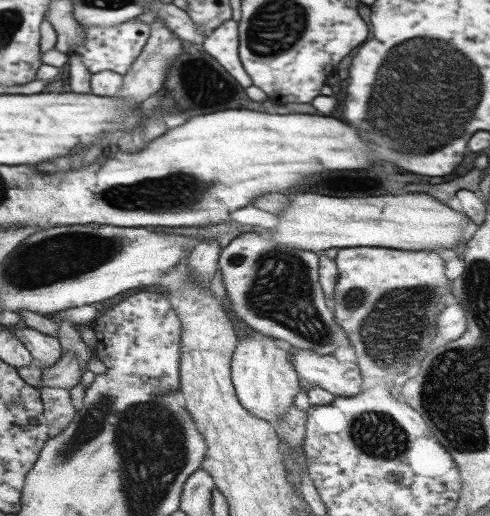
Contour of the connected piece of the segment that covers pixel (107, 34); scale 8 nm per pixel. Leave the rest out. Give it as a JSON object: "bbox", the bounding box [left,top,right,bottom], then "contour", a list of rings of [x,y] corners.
{"bbox":[75,18,150,74],"contour":[[[137,18],[129,19],[121,25],[109,27],[107,25],[101,27],[100,25],[80,25],[87,33],[87,40],[83,45],[79,45],[75,49],[75,53],[79,53],[81,59],[85,59],[87,69],[93,74],[99,71],[114,71],[118,74],[127,74],[134,65],[133,61],[140,57],[144,50],[145,43],[150,39],[149,27],[147,23],[137,20]]]}

